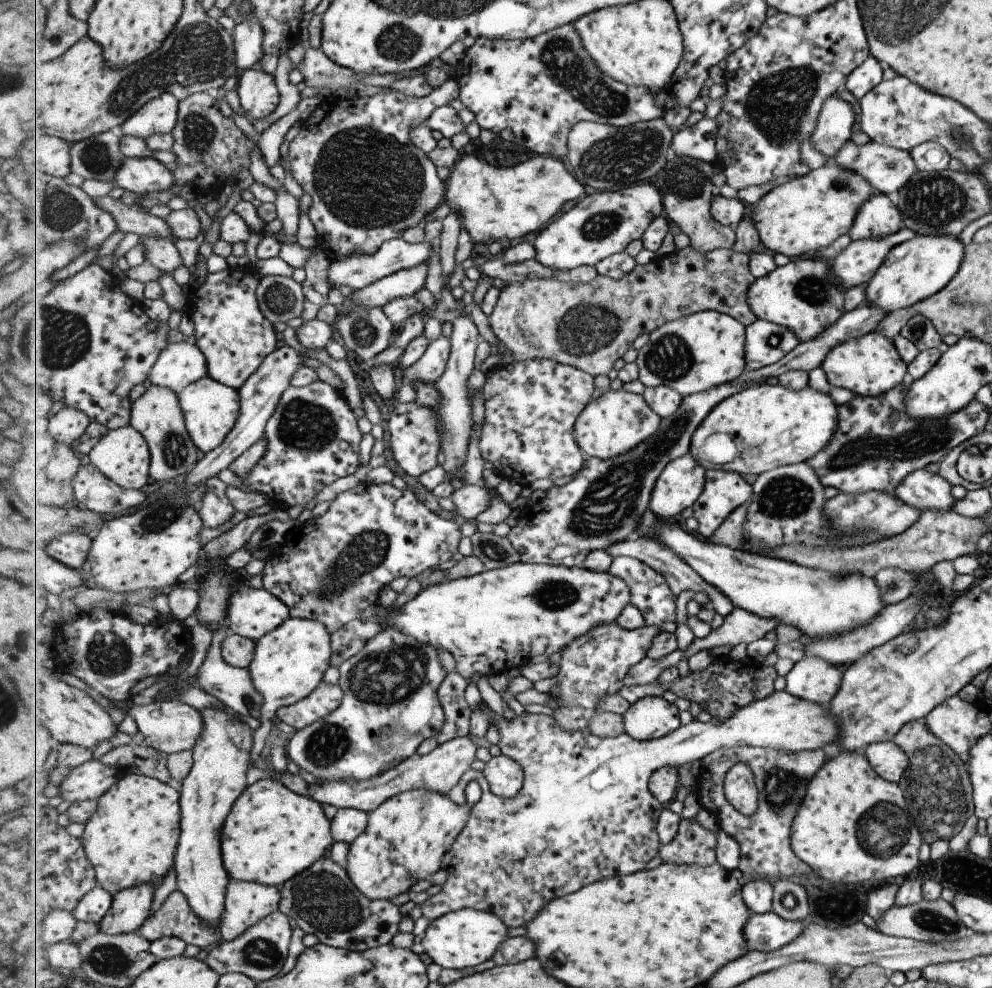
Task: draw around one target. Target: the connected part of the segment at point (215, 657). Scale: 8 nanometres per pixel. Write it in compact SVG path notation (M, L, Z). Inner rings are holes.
M225 621L221 624L221 628L217 628L213 634L213 644L209 648L209 653L205 662L199 668L199 686L208 694L219 698L224 705L230 707L235 714L247 716L261 720L263 713L263 696L257 692L255 684L251 678L251 674L247 668L240 668L228 664L222 656L221 644L229 633L229 627Z

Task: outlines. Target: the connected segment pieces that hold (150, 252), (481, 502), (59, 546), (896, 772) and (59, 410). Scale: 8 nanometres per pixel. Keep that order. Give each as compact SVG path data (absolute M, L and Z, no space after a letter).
M143 236L140 241L147 252L147 261L159 270L172 274L179 266L183 266L184 258L173 241L157 236Z
M484 484L461 486L451 496L457 514L466 520L476 520L489 508L491 498L491 490L487 490Z
M85 528L71 530L59 536L59 539L55 538L47 546L46 552L69 568L82 569L91 554L94 537Z
M892 741L871 743L861 753L873 772L891 783L897 783L907 768L905 754Z
M50 407L48 410L48 432L56 442L67 445L77 442L92 424L91 418L72 407Z

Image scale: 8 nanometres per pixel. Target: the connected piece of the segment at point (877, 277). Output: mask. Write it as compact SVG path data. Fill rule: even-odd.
M915 233L915 236L898 246L893 246L875 274L863 285L865 304L871 304L883 312L890 313L921 302L936 294L955 276L965 247L956 236L933 236Z

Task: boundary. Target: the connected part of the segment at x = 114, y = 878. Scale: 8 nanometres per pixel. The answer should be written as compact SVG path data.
M139 773L125 774L97 800L97 813L85 824L82 834L89 861L96 869L98 885L114 896L141 884L155 881L158 885L171 868L175 868L176 853L181 838L180 793L171 784Z

